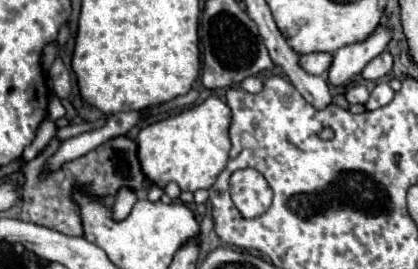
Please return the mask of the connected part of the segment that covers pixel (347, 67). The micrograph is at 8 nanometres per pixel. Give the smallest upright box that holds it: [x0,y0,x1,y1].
[328,26,390,86]

